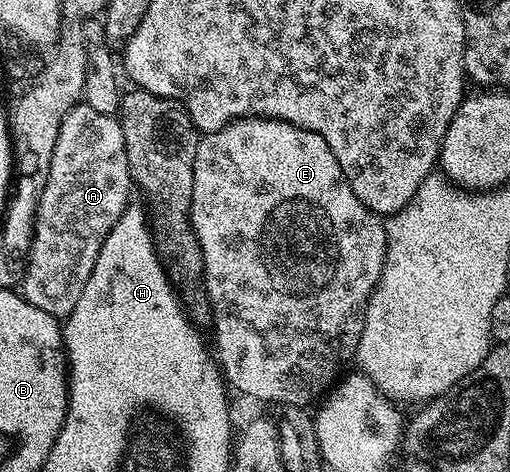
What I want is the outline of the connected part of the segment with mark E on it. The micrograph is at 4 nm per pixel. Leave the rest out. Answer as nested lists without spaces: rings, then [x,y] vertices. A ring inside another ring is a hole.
[[[257,117],[237,119],[235,123],[224,125],[224,129],[205,132],[196,145],[190,225],[194,228],[194,235],[203,251],[204,292],[213,311],[213,346],[216,348],[216,362],[225,382],[233,390],[235,387],[240,394],[247,395],[250,399],[259,399],[262,403],[280,403],[279,405],[287,407],[305,408],[314,398],[317,400],[323,393],[329,392],[332,384],[339,378],[338,370],[349,359],[351,362],[357,356],[358,342],[364,329],[366,306],[370,294],[378,287],[386,260],[386,225],[383,216],[369,211],[360,201],[360,197],[352,193],[352,185],[348,185],[344,177],[340,161],[336,161],[336,153],[328,149],[328,141],[324,141],[320,133],[294,127],[283,119]]]

